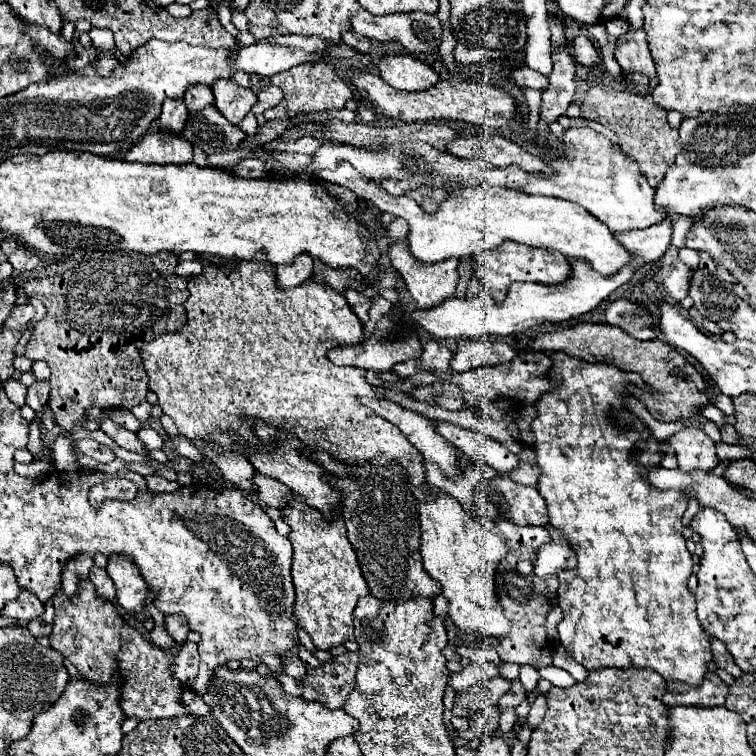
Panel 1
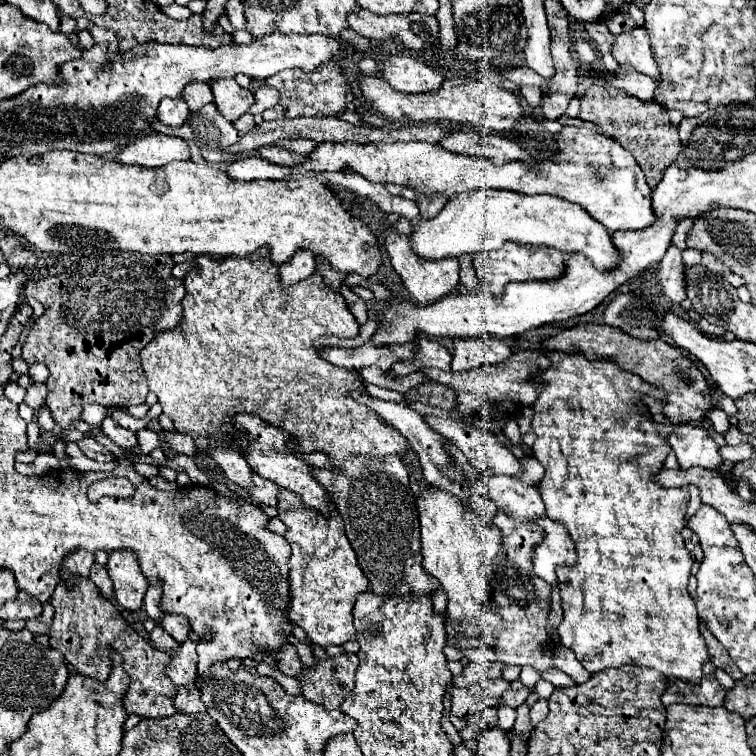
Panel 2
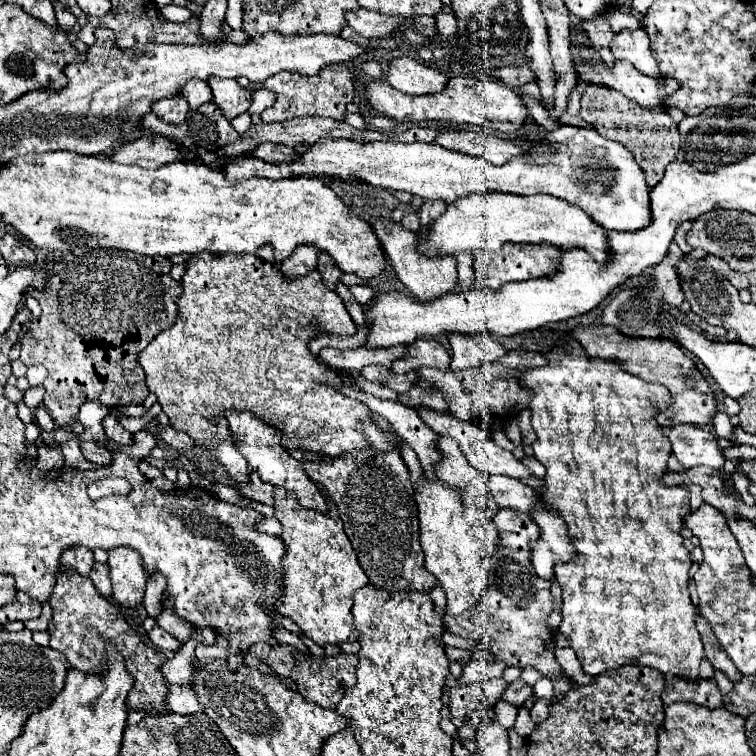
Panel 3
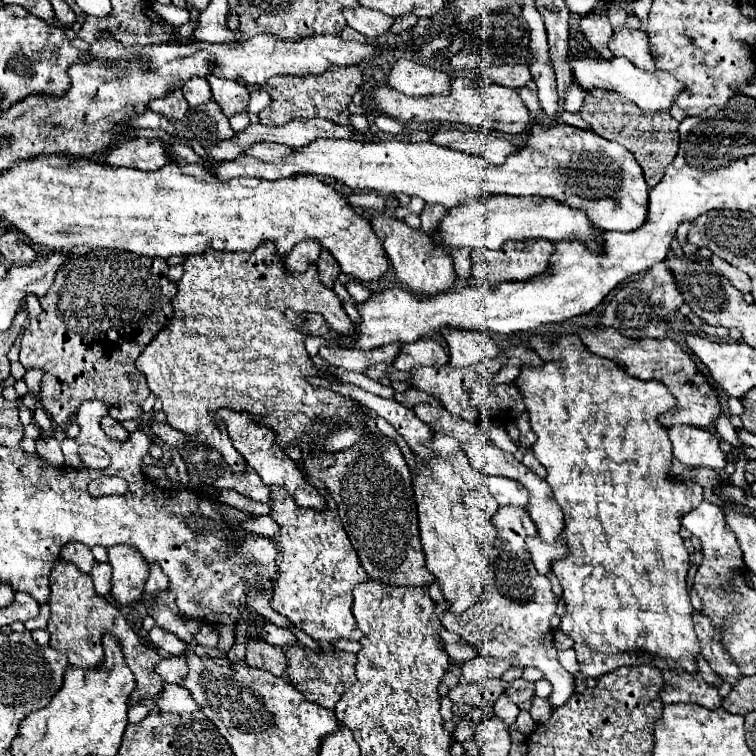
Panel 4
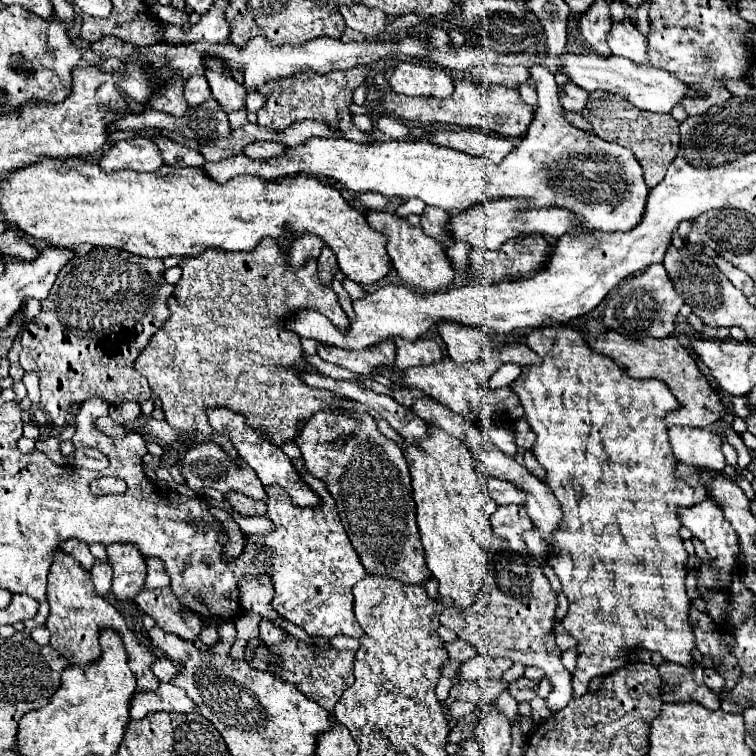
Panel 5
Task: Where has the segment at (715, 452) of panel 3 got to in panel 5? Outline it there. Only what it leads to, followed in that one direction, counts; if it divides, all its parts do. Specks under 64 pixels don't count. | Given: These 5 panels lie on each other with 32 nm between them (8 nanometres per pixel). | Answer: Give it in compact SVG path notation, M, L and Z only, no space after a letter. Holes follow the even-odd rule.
M672 426L670 444L678 462L690 464L694 468L710 468L716 472L726 466L724 454L720 450L722 438L710 428Z

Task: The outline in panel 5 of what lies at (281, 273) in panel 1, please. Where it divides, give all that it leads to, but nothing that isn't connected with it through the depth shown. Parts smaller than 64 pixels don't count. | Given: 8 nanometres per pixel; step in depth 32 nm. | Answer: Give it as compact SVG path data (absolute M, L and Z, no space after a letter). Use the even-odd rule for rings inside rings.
M304 236L304 238L296 240L296 244L292 244L290 254L288 254L290 266L292 268L304 268L306 260L314 260L320 256L322 246L324 244L320 244L320 240L316 240L316 236Z

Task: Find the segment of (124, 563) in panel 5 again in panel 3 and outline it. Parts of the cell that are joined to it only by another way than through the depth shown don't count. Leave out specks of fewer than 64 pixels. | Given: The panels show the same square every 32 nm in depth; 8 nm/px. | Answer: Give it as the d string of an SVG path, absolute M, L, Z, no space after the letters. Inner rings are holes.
M114 548L108 552L108 566L116 602L126 608L138 608L148 582L148 574L140 564L140 556L136 556L132 548Z

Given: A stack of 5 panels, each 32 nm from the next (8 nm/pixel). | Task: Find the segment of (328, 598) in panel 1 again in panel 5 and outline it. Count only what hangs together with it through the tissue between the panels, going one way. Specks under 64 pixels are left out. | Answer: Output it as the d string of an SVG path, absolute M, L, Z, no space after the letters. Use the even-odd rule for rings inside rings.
M302 458L294 460L294 466L302 480L316 490L318 496L322 496L322 504L316 508L294 506L290 496L280 486L268 486L266 516L276 524L276 530L268 536L248 536L246 542L264 542L274 548L274 598L270 604L282 618L288 618L312 638L320 636L332 640L338 634L360 638L362 630L358 628L352 612L352 588L366 576L366 570L350 544L350 538L338 518L336 502L324 482L317 480L304 468Z

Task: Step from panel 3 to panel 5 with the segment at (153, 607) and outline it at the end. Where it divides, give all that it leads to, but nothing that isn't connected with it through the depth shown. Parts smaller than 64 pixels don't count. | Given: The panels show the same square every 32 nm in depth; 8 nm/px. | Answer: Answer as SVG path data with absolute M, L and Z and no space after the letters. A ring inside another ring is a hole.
M146 558L148 562L148 576L146 576L145 587L147 589L164 588L170 584L168 574L162 568L162 562L158 558Z

